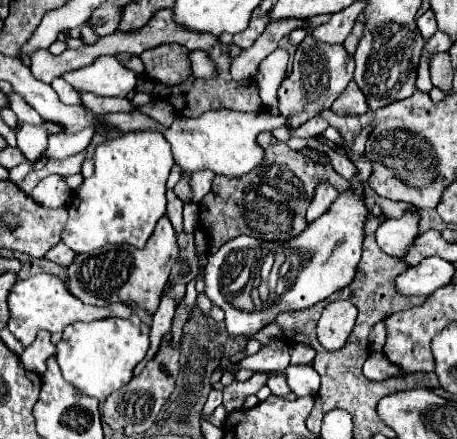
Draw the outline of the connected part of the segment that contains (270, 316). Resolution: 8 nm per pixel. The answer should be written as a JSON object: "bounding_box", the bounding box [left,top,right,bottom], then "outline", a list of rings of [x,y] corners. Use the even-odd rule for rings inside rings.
{"bounding_box":[205,127,373,337],"outline":[[[329,127],[323,133],[333,145],[345,151],[357,173],[349,181],[351,189],[345,189],[331,203],[331,209],[327,213],[323,213],[315,221],[309,221],[307,229],[299,233],[299,237],[293,237],[291,241],[259,243],[259,239],[255,237],[239,235],[227,241],[215,255],[209,255],[209,263],[205,269],[205,295],[213,305],[225,311],[227,331],[233,337],[253,335],[261,327],[273,323],[279,313],[303,311],[307,307],[313,307],[315,303],[325,301],[327,297],[331,297],[353,281],[365,237],[363,225],[369,215],[363,189],[363,185],[373,173],[371,161],[365,155],[365,141],[369,137],[369,131],[371,127],[361,129],[361,133],[351,141],[351,145],[343,141],[341,133],[335,127]]]}

